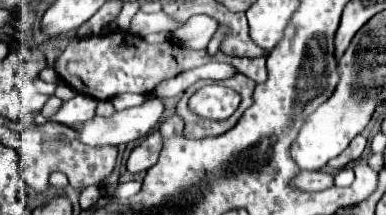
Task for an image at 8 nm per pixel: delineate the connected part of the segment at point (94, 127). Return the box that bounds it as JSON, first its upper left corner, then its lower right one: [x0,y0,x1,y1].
[79,97,163,147]

